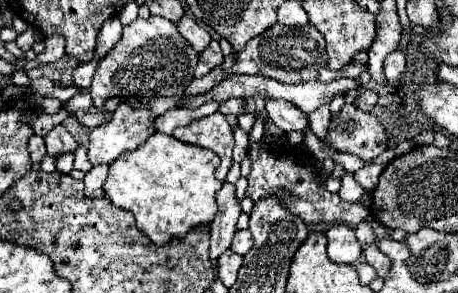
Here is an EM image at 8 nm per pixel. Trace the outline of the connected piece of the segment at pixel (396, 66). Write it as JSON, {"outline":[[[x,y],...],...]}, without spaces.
{"outline":[[[396,49],[384,61],[384,75],[388,81],[396,81],[404,75],[404,71],[406,71],[406,57],[400,49]]]}

